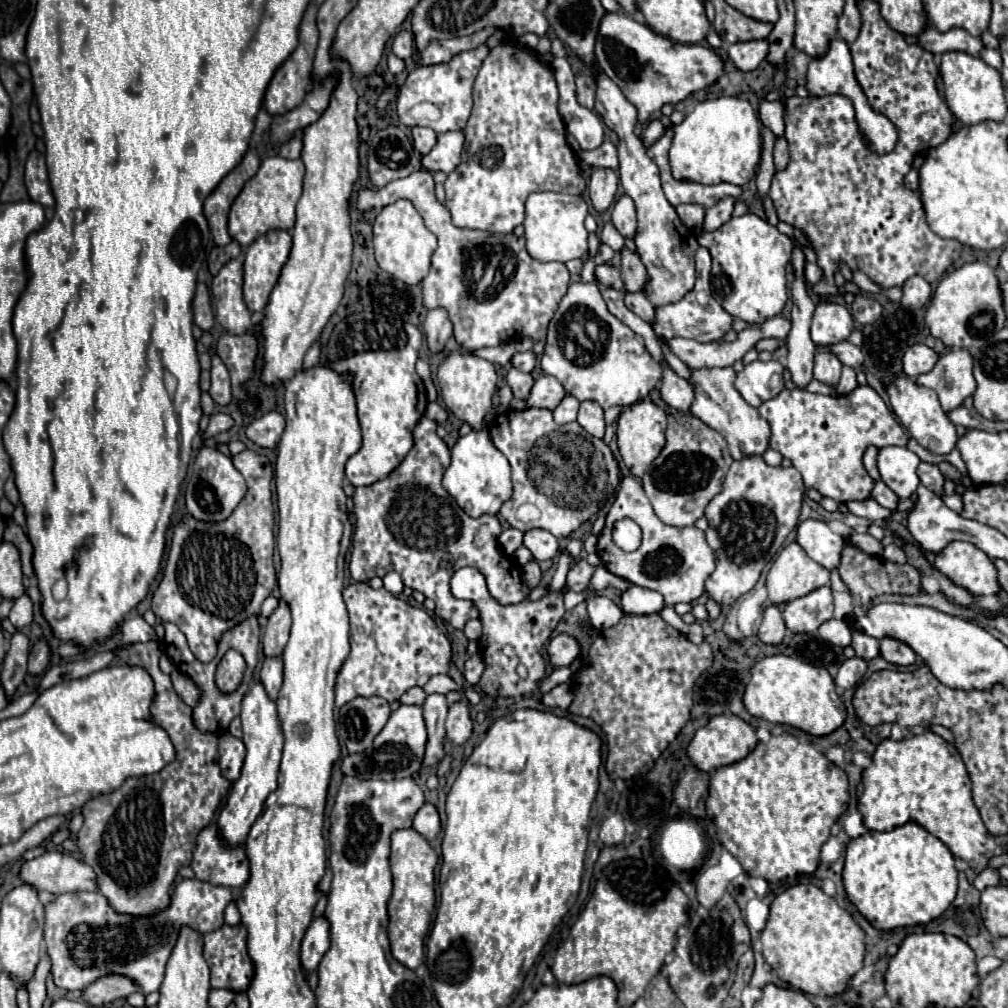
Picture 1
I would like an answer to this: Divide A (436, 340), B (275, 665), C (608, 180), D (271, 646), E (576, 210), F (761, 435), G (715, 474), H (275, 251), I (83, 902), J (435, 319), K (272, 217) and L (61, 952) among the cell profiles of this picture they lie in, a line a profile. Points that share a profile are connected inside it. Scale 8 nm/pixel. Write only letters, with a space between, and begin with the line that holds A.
A J
B
C
D
E
F
G
H
I L
K

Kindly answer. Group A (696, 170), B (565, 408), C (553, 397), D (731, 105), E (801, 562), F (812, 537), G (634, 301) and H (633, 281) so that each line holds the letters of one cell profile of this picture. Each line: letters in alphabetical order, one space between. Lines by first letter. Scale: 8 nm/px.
A D
B
C
E
F
G
H

